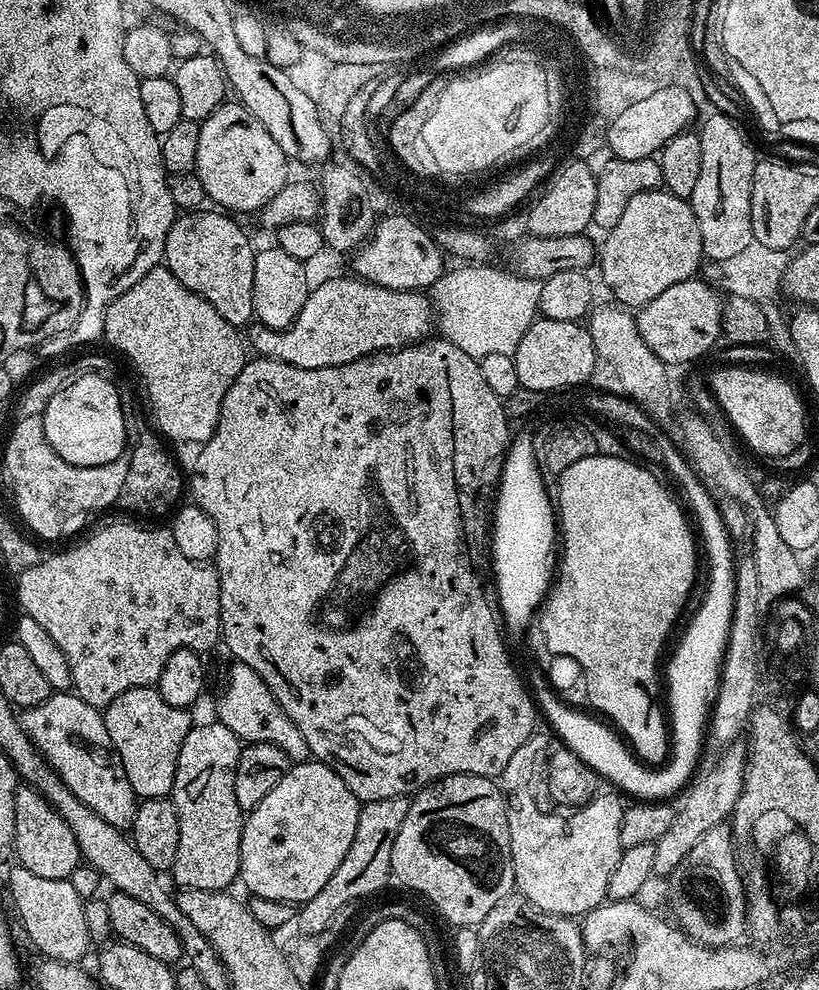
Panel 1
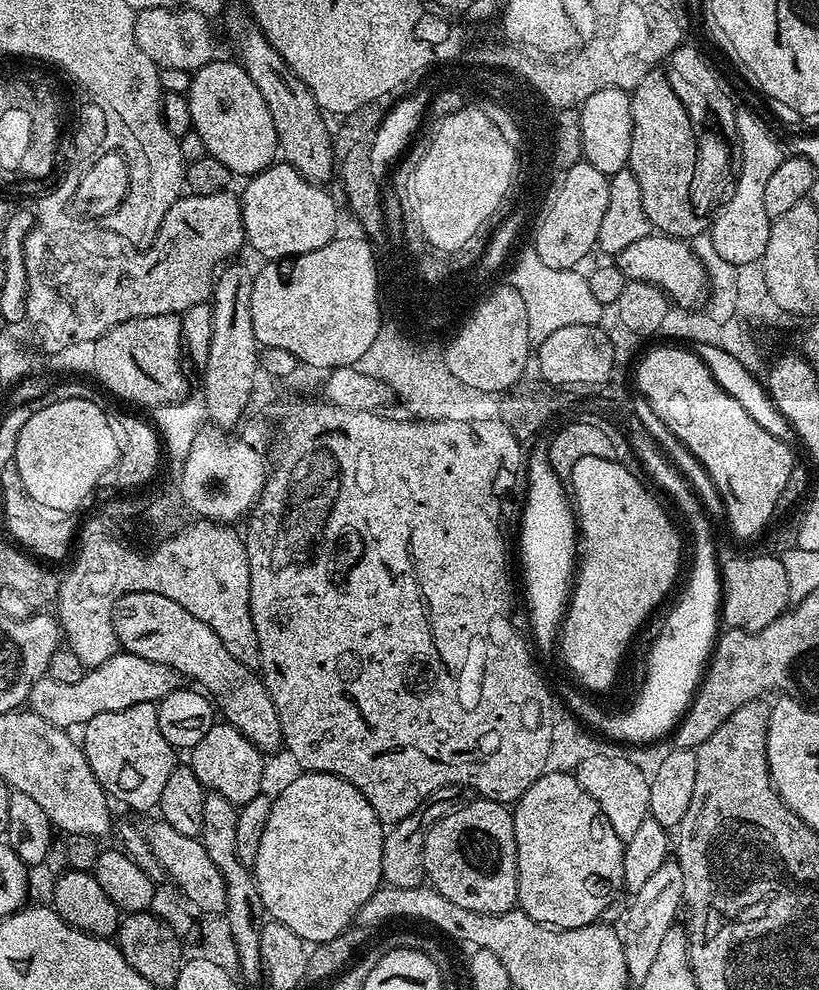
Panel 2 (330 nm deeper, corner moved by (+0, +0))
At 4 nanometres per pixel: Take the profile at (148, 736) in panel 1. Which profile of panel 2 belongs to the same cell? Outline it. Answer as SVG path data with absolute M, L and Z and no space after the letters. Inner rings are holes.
M155 703L138 704L122 710L97 714L82 728L82 747L94 770L94 778L117 805L125 804L136 812L148 812L157 807L170 774L178 766L177 749L166 742L158 727Z

